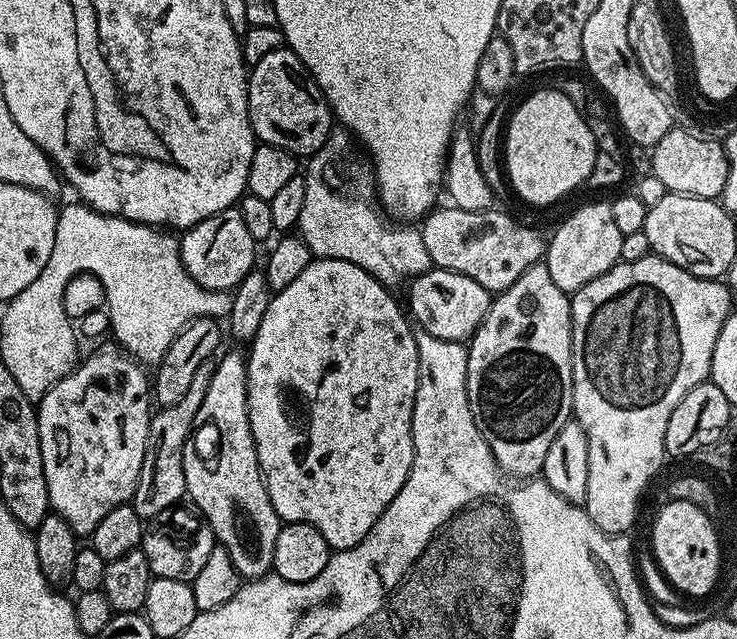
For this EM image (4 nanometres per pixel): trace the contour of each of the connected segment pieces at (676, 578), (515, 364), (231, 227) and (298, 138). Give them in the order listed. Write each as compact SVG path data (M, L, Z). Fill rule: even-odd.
M669 499L652 524L650 543L659 571L688 596L704 596L721 579L720 537L711 518L690 502Z
M541 262L530 266L514 286L510 286L506 291L499 293L493 299L490 310L478 326L478 330L472 335L468 349L468 365L466 366L466 390L470 398L470 414L474 414L474 426L486 438L490 450L494 454L496 464L501 472L512 478L536 478L543 473L546 462L546 450L550 447L550 442L554 441L558 432L573 419L572 410L572 302L569 293L558 290L558 285L554 283L554 278L550 278L550 270L547 263Z
M233 206L198 222L179 237L180 257L194 282L206 290L231 293L246 274L257 267L258 241L250 234L246 218Z
M287 46L280 47L250 68L248 73L248 113L252 129L257 141L270 146L278 146L282 150L291 152L297 158L311 157L323 144L329 143L334 125L332 107L328 105L328 99L322 94L322 90L314 82L314 78L306 70L306 66Z

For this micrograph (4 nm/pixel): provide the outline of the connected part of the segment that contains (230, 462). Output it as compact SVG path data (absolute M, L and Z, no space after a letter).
M243 351L228 352L222 356L215 361L199 415L201 421L212 420L220 435L216 461L208 465L200 456L185 455L184 491L187 499L193 500L191 503L195 511L212 527L219 547L230 554L230 562L234 562L238 574L245 581L259 580L261 576L272 572L274 542L278 542L282 521L270 502L258 462L258 450L254 446L254 434L250 430L248 357Z

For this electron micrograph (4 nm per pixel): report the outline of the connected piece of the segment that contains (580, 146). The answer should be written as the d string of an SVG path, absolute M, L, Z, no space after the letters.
M544 88L541 92L530 93L507 121L502 160L513 193L517 192L528 204L552 204L587 181L597 151L596 139L594 134L590 134L588 120L576 109L575 102L556 88Z

